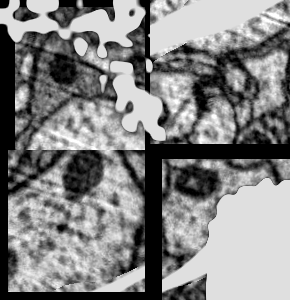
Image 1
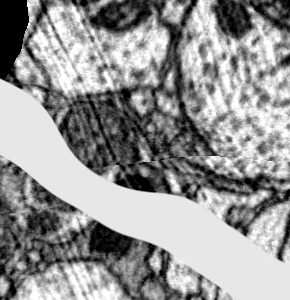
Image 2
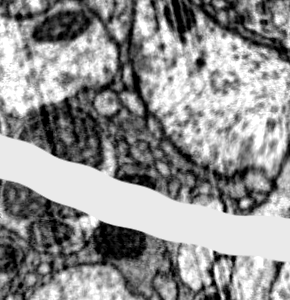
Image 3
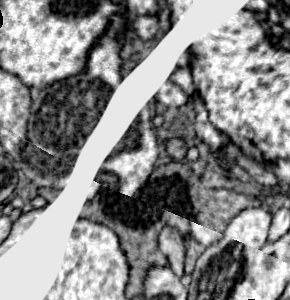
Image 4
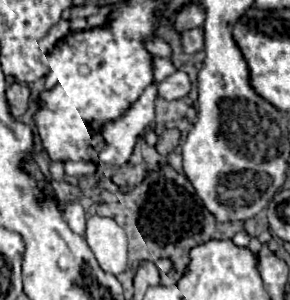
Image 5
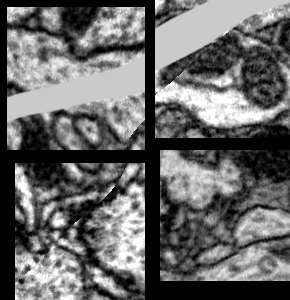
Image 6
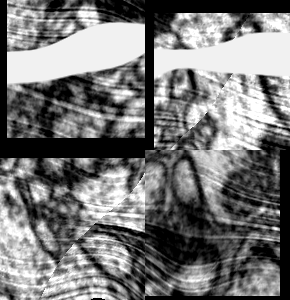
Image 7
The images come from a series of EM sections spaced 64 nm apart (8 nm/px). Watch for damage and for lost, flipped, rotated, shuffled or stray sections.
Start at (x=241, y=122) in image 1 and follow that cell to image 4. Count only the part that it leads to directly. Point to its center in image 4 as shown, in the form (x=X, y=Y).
(x=280, y=224)

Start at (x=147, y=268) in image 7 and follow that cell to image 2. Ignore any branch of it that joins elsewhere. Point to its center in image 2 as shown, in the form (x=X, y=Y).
(x=154, y=293)

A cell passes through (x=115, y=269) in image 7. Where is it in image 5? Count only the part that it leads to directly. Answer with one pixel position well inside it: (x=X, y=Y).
(x=112, y=250)

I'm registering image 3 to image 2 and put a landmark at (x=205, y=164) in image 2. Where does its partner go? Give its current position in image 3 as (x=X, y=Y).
(x=198, y=161)

